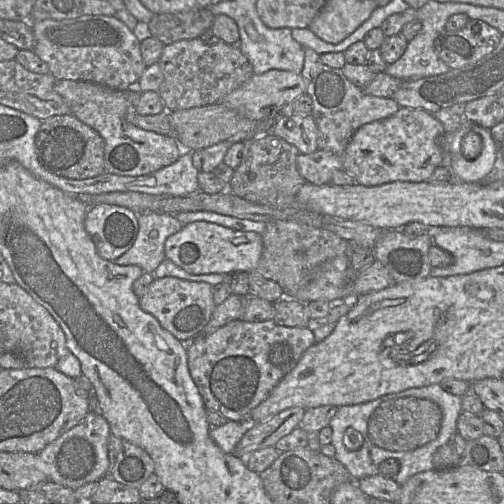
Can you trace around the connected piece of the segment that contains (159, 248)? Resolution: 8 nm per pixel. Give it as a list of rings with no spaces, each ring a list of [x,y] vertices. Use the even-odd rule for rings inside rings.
[[[137,213],[138,234],[132,247],[116,260],[117,265],[136,265],[153,274],[165,257],[165,241],[180,231],[184,224],[168,213]]]

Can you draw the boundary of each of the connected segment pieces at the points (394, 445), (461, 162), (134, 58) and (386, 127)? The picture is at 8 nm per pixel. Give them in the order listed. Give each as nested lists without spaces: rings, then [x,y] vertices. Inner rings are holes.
[[[414,396],[383,401],[370,415],[368,436],[373,445],[389,451],[410,451],[433,441],[439,434],[442,412],[431,400]]]
[[[466,122],[461,123],[455,131],[450,149],[451,173],[466,183],[481,183],[488,180],[498,151],[498,144],[494,141],[490,130]],[[469,132],[474,132],[482,138],[481,154],[474,160],[465,159],[461,151],[462,139]]]
[[[84,15],[73,19],[31,20],[29,23],[36,39],[33,52],[49,67],[49,73],[57,80],[86,81],[124,91],[137,83],[146,64],[141,55],[140,41],[122,21],[106,15]]]
[[[400,107],[392,116],[364,124],[355,131],[341,157],[342,169],[353,176],[356,184],[364,186],[378,186],[394,181],[428,181],[442,163],[441,140],[445,134],[443,124],[433,114],[423,109]]]

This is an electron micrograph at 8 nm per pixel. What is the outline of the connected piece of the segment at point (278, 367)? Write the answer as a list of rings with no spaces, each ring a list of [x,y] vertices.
[[[234,320],[207,335],[198,335],[186,344],[188,368],[202,396],[205,408],[213,410],[231,421],[248,420],[252,410],[261,404],[292,368],[302,354],[315,344],[310,327],[286,327],[273,320],[247,322]]]

